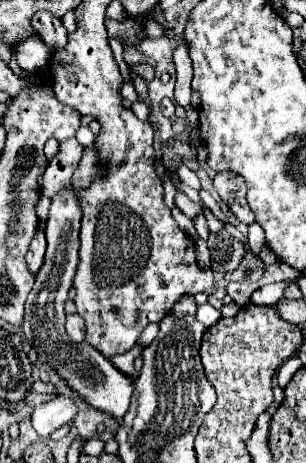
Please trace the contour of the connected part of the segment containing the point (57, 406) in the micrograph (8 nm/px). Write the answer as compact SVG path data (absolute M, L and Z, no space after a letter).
M56 395L52 401L46 401L32 411L32 425L40 439L46 441L52 431L62 427L64 423L70 423L76 413L78 407L68 395Z

